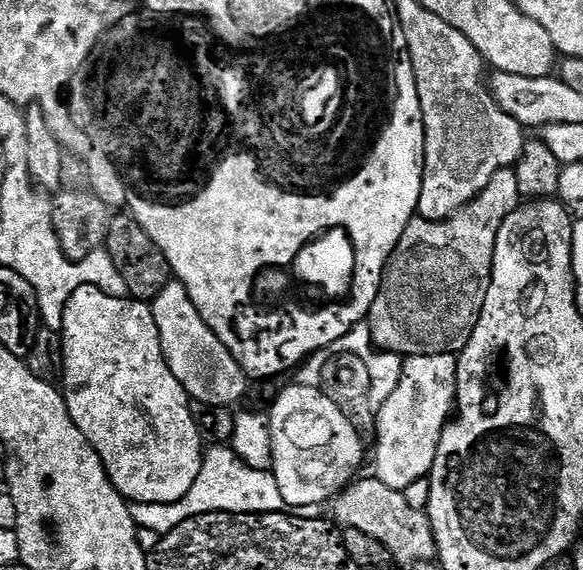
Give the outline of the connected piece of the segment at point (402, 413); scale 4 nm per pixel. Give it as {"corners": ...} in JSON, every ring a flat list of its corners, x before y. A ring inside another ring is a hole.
{"corners":[[444,353,443,355,419,355,418,357,404,358,401,366,401,378,399,379,399,387,395,387,395,395,391,395,391,399,387,399,387,403,383,403,383,407,376,410,375,416,377,418,377,436,375,438,375,446,377,450,373,453,373,469,378,481,387,483,387,487,392,489,400,489,402,491,409,491,416,481,424,482,428,478,429,473,433,470,435,463,435,451,439,447,439,439,441,433,445,430,446,425,450,424,451,414,455,409,455,402,457,400,457,357,452,353]]}

